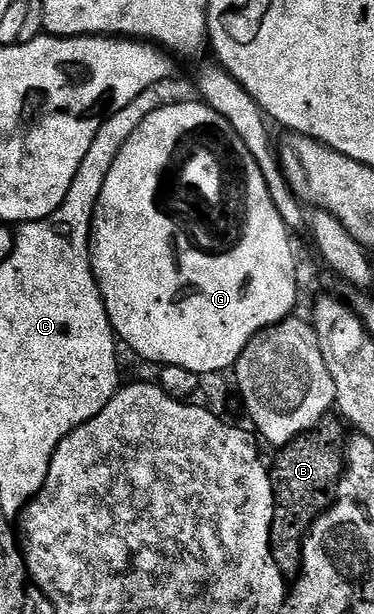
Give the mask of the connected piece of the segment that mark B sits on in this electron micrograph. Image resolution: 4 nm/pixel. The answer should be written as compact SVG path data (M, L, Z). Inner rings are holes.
M326 417L276 452L276 466L269 472L275 497L271 549L279 569L287 577L300 572L305 537L313 528L313 522L335 502L345 473L346 450L346 424L340 418Z

